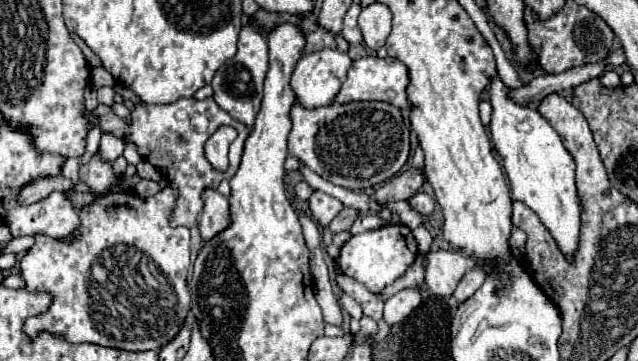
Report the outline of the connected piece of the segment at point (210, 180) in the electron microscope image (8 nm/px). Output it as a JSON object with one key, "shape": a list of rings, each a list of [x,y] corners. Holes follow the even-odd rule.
{"shape":[[[207,97],[203,101],[199,99],[179,99],[175,103],[169,105],[147,105],[147,103],[139,103],[135,105],[135,109],[131,111],[131,123],[127,123],[125,119],[117,117],[111,107],[99,103],[97,109],[93,113],[89,113],[89,127],[87,131],[93,129],[93,121],[99,121],[101,131],[103,133],[111,133],[119,139],[123,139],[125,143],[135,143],[137,145],[137,153],[149,161],[151,165],[155,165],[155,169],[161,171],[163,177],[167,177],[169,185],[173,189],[177,189],[177,201],[171,213],[171,225],[173,227],[195,227],[197,225],[197,217],[203,211],[203,191],[205,189],[217,189],[219,183],[223,179],[231,179],[239,167],[241,161],[241,153],[243,153],[243,143],[249,135],[249,129],[235,121],[229,113],[225,113],[223,109],[217,107],[217,103],[213,101],[213,97]],[[195,115],[205,115],[209,125],[207,131],[197,131],[193,129],[189,123]],[[221,125],[231,125],[239,131],[237,139],[231,143],[231,159],[229,159],[229,169],[219,173],[213,171],[209,161],[203,155],[203,143],[207,141],[207,137],[211,137]]]}

